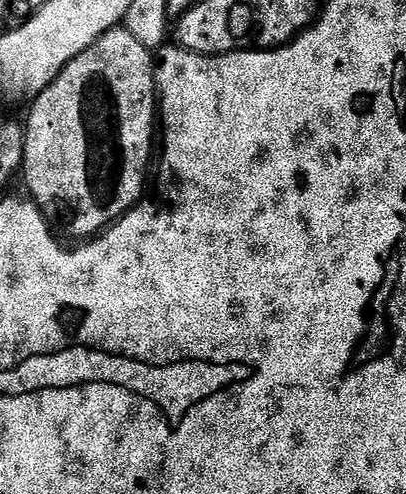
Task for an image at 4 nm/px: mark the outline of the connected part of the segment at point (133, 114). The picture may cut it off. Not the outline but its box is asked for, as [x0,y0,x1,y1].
[21,28,157,240]

